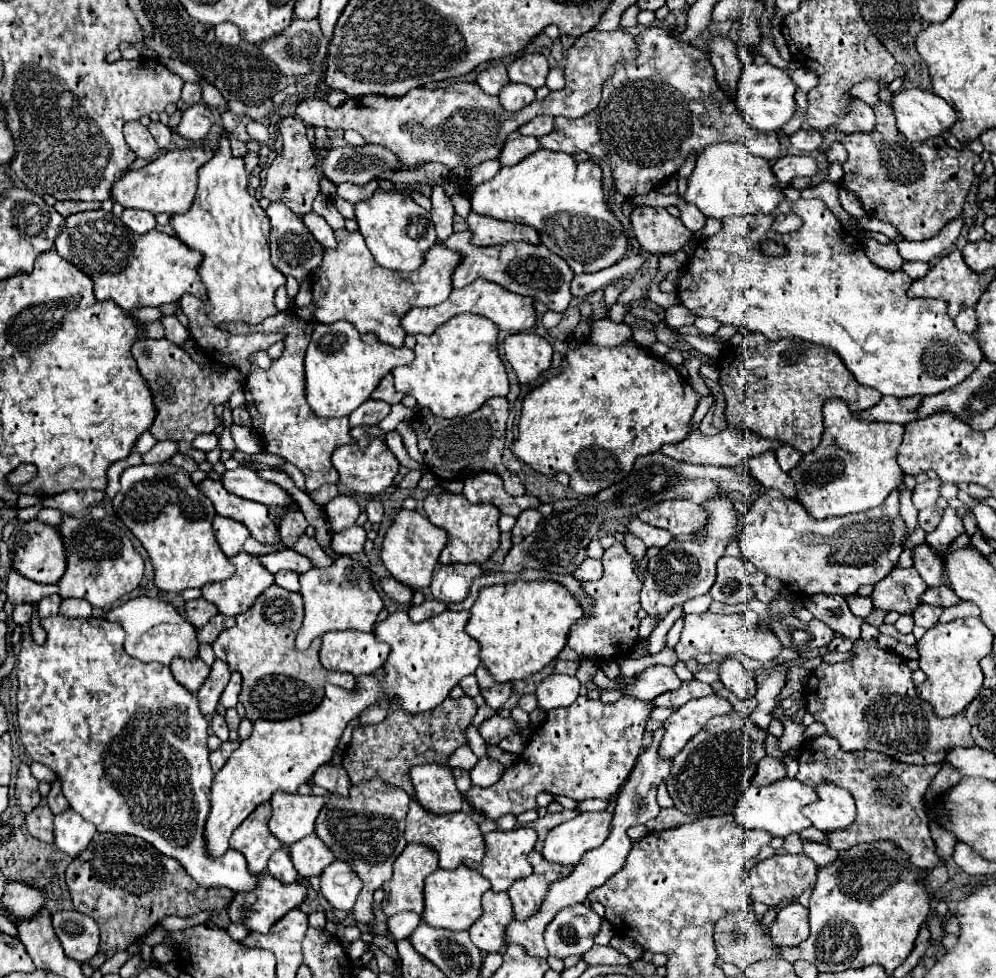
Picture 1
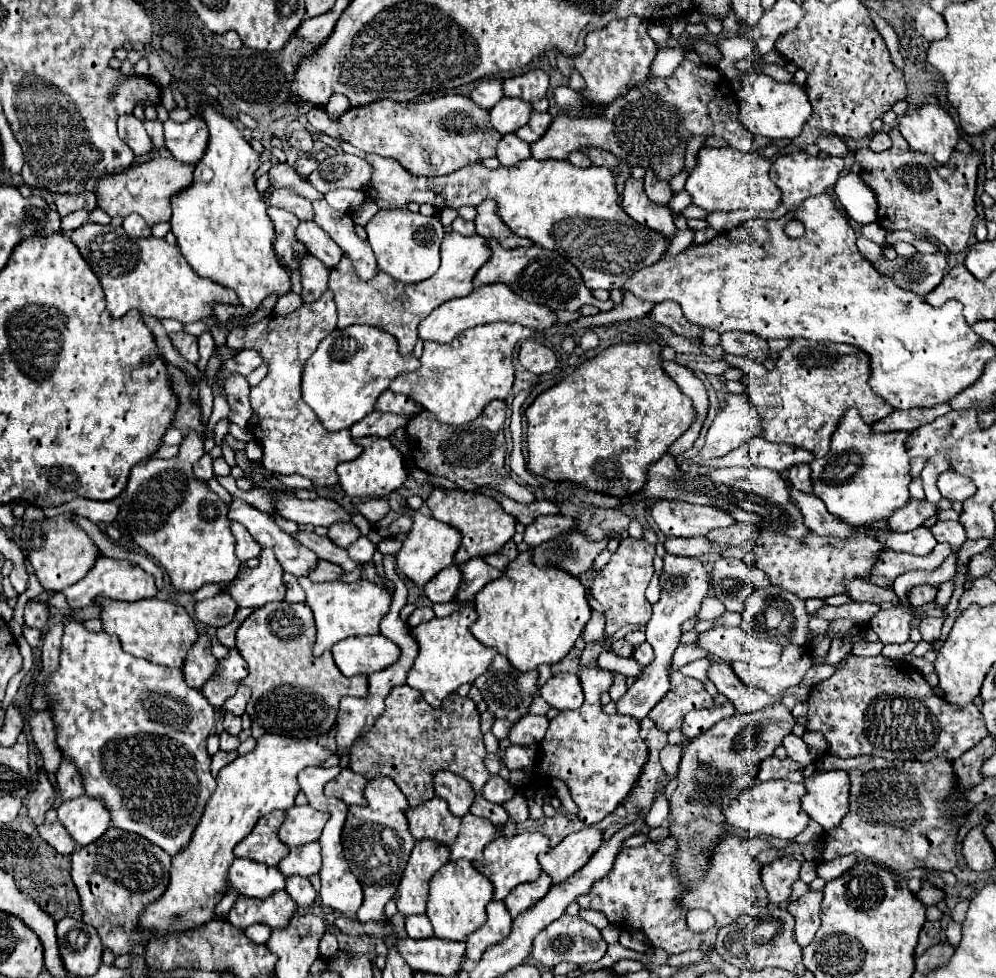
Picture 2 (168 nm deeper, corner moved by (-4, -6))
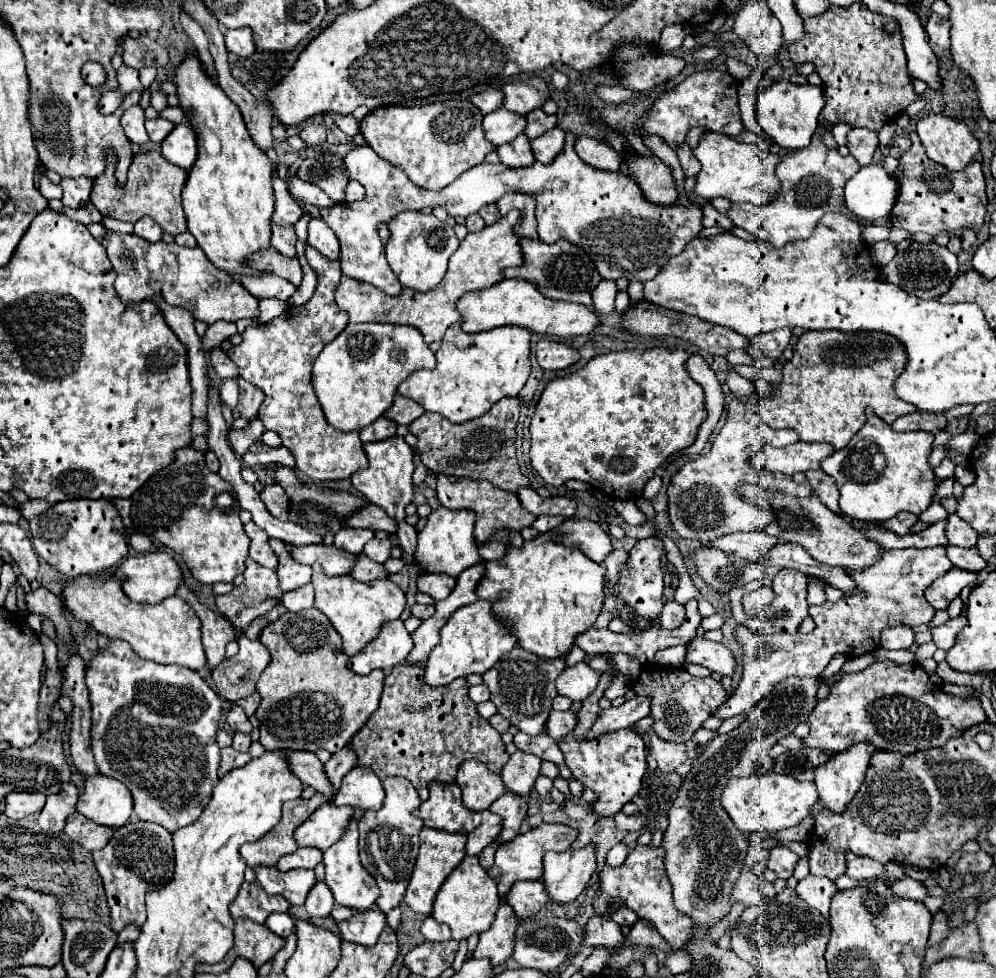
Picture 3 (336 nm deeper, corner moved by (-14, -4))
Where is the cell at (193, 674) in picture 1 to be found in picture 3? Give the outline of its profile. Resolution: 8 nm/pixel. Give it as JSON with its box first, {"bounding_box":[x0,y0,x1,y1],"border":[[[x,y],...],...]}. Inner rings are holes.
{"bounding_box":[177,585,235,669],"border":[[[183,585],[179,587],[177,595],[181,599],[185,599],[185,603],[189,607],[193,607],[193,611],[197,613],[197,617],[201,619],[201,631],[203,631],[203,647],[207,653],[207,665],[209,669],[215,669],[223,659],[225,659],[225,647],[229,641],[235,641],[235,629],[231,625],[229,619],[221,617],[219,613],[211,611],[209,607],[201,605],[199,599]]]}

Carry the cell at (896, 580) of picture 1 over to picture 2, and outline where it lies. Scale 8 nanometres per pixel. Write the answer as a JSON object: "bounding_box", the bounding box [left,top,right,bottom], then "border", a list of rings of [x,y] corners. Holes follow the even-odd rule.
{"bounding_box":[907,585,937,607],"border":[[[917,585],[913,587],[909,593],[907,593],[907,601],[915,607],[921,607],[929,601],[933,601],[937,595],[937,587],[931,587],[931,585]]]}

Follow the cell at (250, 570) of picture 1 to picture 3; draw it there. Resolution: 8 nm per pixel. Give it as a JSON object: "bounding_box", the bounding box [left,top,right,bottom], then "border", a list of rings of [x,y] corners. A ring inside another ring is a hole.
{"bounding_box":[269,539,311,591],"border":[[[269,539],[269,545],[279,557],[277,575],[279,575],[279,585],[283,591],[299,589],[311,581],[311,567],[301,565],[291,557],[289,543],[283,543],[281,539]]]}

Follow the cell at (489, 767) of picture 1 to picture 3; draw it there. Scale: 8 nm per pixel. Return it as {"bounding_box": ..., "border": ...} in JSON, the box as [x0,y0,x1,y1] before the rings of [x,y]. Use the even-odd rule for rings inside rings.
{"bounding_box":[489,791,527,845],"border":[[[509,791],[503,793],[503,797],[499,797],[491,807],[489,807],[491,813],[499,815],[503,819],[503,831],[499,833],[499,837],[495,839],[495,843],[503,845],[507,841],[513,841],[515,835],[519,833],[519,827],[521,827],[521,821],[525,819],[527,815],[527,801],[519,795],[513,795]]]}

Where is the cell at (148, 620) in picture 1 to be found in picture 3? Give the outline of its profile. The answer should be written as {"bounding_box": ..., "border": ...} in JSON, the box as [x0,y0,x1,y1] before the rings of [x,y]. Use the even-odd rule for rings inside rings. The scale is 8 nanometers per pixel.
{"bounding_box":[61,573,207,671],"border":[[[115,573],[101,575],[81,575],[71,579],[61,589],[61,601],[67,611],[75,615],[75,621],[91,625],[97,633],[109,639],[121,639],[131,645],[131,649],[155,663],[175,663],[199,671],[207,665],[207,657],[201,645],[201,621],[195,611],[177,595],[165,599],[159,605],[133,603],[123,595],[119,579]]]}

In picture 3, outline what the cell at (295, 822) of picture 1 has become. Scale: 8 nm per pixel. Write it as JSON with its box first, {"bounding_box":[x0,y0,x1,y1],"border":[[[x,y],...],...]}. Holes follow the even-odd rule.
{"bounding_box":[295,803,357,851],"border":[[[329,803],[321,805],[295,831],[295,841],[299,847],[315,847],[325,851],[343,837],[353,819],[357,819],[355,807],[335,807]]]}

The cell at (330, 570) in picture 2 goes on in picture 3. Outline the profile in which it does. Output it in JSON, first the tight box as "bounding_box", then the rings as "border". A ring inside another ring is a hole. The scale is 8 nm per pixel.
{"bounding_box":[351,555,389,583],"border":[[[359,555],[359,561],[357,561],[357,565],[355,565],[355,569],[353,569],[353,573],[351,573],[357,581],[363,581],[363,583],[367,583],[367,581],[373,581],[373,579],[387,579],[389,577],[389,573],[385,571],[385,567],[381,565],[381,563],[375,563],[375,561],[371,561],[367,555]]]}

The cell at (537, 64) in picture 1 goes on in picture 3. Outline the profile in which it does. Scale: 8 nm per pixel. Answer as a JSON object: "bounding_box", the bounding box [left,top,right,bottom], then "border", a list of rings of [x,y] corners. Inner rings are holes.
{"bounding_box":[501,77,549,115],"border":[[[539,77],[507,83],[501,87],[501,91],[505,95],[503,107],[519,115],[527,115],[549,99],[549,85]]]}

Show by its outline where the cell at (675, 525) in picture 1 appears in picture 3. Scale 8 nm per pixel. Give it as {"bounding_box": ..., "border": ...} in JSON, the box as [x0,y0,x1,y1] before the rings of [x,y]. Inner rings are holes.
{"bounding_box":[667,395,811,545],"border":[[[757,395],[749,399],[733,399],[729,405],[729,415],[719,435],[715,437],[711,451],[703,457],[687,461],[673,477],[667,489],[669,493],[669,519],[673,529],[683,539],[695,539],[703,545],[737,531],[761,531],[775,521],[775,511],[767,499],[761,505],[751,505],[743,495],[739,495],[739,485],[757,485],[763,491],[785,493],[793,497],[807,497],[811,493],[809,483],[797,485],[791,477],[773,471],[755,471],[751,467],[751,455],[761,451],[761,447],[783,447],[799,441],[799,435],[791,429],[771,429],[763,423],[757,413]]]}

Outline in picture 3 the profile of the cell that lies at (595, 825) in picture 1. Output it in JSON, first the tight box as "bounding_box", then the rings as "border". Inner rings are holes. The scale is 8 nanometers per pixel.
{"bounding_box":[543,849,595,905],"border":[[[567,849],[563,853],[549,851],[543,859],[543,885],[551,903],[565,905],[575,901],[587,887],[595,871],[595,849]]]}

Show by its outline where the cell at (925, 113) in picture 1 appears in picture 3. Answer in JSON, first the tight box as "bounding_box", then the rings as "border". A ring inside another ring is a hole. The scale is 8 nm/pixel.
{"bounding_box":[917,113,979,171],"border":[[[941,113],[919,117],[917,135],[927,151],[927,157],[949,171],[961,171],[971,165],[975,153],[979,151],[979,141],[967,125]]]}

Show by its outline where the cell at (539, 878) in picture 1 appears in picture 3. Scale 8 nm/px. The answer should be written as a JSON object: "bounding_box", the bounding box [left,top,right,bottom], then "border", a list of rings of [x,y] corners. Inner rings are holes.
{"bounding_box":[507,881,549,919],"border":[[[519,881],[507,893],[507,903],[513,907],[517,917],[527,919],[537,915],[549,903],[549,897],[541,881]]]}

